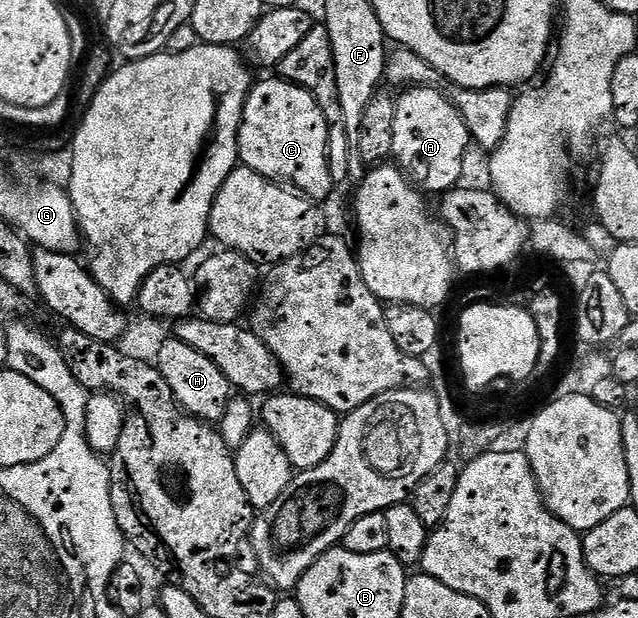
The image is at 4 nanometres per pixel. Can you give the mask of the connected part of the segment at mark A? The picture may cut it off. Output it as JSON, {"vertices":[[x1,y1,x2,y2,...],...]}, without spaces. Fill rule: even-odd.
{"vertices":[[407,87,398,94,395,106,397,116,393,118,393,161,407,175,408,181,424,194,442,195,450,193,460,184,463,177,463,160,467,157,467,148,472,148,471,132,467,130,465,119,459,113,450,96,438,93,432,87]]}

